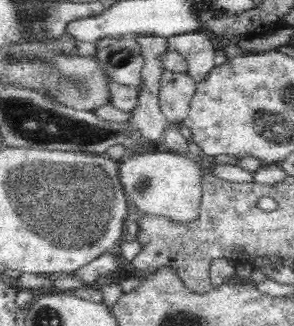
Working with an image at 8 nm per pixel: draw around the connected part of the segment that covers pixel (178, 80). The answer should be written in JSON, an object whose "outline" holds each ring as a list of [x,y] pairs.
{"outline":[[[163,71],[158,99],[160,109],[170,121],[182,121],[187,116],[196,84],[189,73]]]}

